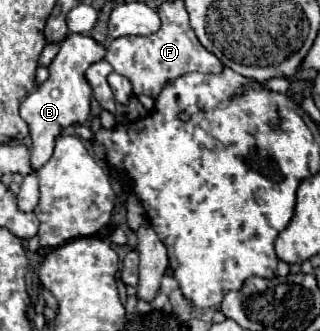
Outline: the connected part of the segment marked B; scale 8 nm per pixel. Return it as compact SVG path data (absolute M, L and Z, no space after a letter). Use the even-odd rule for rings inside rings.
M70 33L62 41L58 55L54 57L54 61L48 67L50 69L48 81L38 85L38 89L20 103L20 115L30 127L30 139L32 139L30 163L32 163L34 171L38 171L52 157L54 141L60 137L60 133L64 129L68 129L70 125L76 125L76 123L86 123L86 119L90 115L92 89L90 89L88 81L84 79L84 71L100 59L104 59L104 47L100 43L96 43L88 35Z

